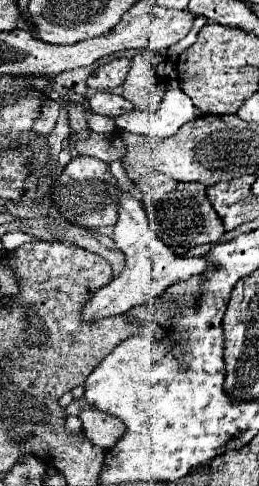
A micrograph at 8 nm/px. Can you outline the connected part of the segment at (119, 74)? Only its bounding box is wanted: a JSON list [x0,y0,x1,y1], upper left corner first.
[87,57,131,89]

